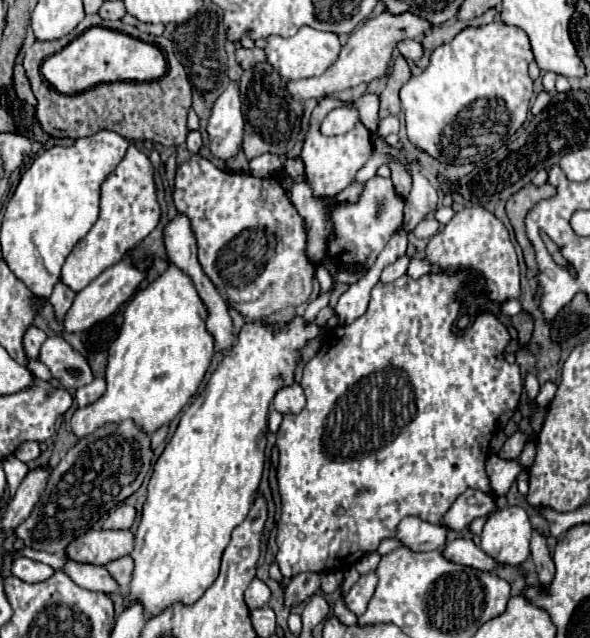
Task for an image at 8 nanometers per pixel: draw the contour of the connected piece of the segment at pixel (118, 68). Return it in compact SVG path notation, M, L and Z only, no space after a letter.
M90 27L60 53L48 57L40 67L42 77L62 95L76 95L100 83L154 81L166 73L166 59L156 45L138 41L126 33L106 27Z

